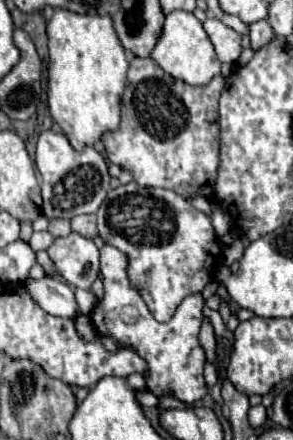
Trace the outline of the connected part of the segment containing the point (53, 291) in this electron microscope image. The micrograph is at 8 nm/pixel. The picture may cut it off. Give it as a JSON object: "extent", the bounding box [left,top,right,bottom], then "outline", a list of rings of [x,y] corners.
{"extent":[23,275,79,319],"outline":[[[45,275],[43,279],[27,277],[27,281],[23,281],[23,285],[25,285],[27,293],[31,293],[33,301],[47,313],[65,317],[65,319],[73,319],[79,313],[73,289],[67,283]]]}

